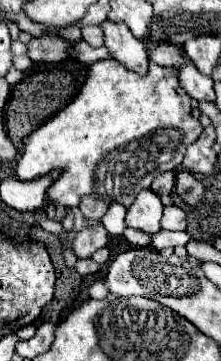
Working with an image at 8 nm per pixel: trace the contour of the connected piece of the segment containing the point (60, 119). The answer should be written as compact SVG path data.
M116 59L98 61L90 65L86 83L76 99L26 139L26 149L16 163L16 175L18 179L28 181L52 171L60 171L50 185L48 199L64 207L78 207L84 195L94 195L94 199L130 207L136 195L150 187L158 173L180 167L186 147L202 133L200 121L196 121L190 111L190 97L186 91L182 91L182 87L178 87L178 79L174 79L174 71L170 71L170 67L150 63L148 75L140 77L120 65Z

